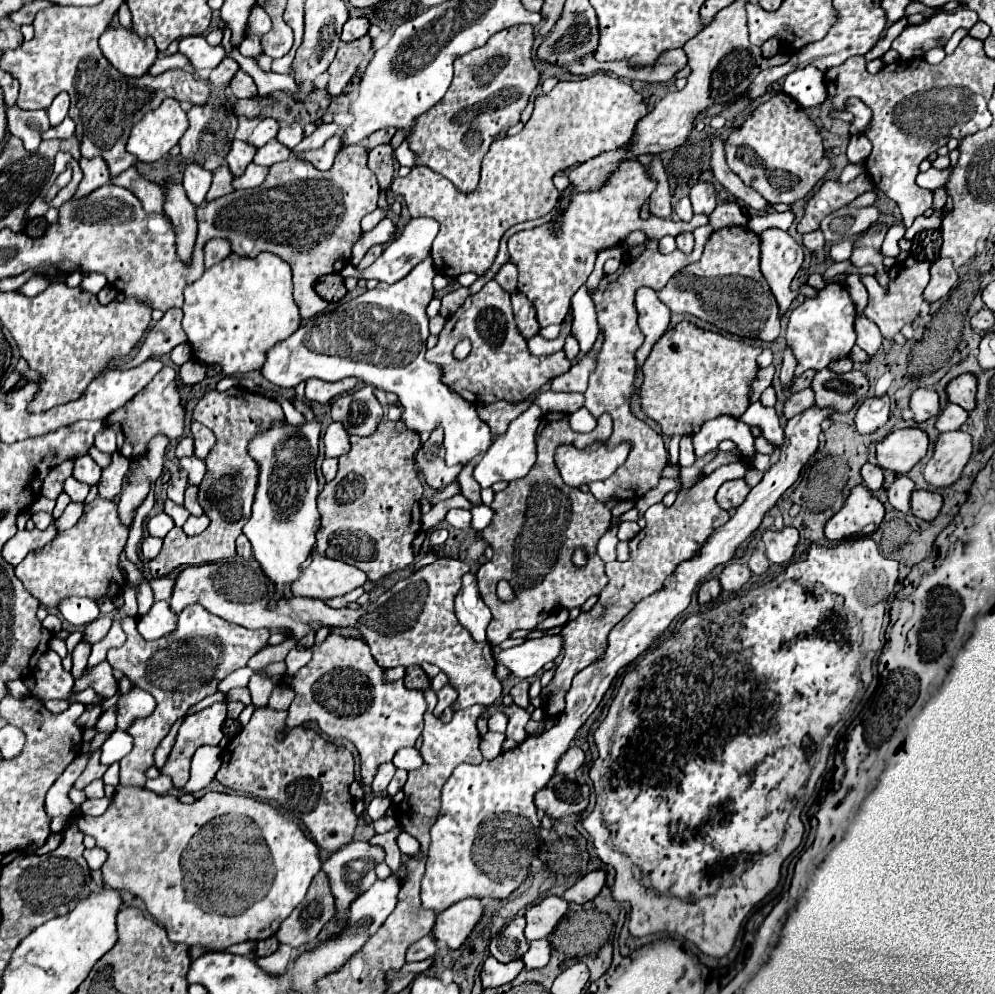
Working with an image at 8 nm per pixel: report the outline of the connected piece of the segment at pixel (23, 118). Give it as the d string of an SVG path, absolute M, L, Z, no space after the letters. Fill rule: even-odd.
M20 107L8 109L8 131L24 141L26 151L36 151L36 147L42 141L42 133L50 129L48 115L44 109L38 111L24 111Z

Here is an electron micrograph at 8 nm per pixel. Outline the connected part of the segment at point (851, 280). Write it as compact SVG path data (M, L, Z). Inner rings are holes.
M856 274L849 275L845 281L845 287L847 287L847 290L856 305L857 314L862 315L868 303L868 292L860 281L860 276Z

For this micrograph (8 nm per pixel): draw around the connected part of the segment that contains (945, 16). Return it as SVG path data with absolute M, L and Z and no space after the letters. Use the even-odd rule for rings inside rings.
M958 9L954 13L940 11L922 25L906 27L894 39L892 49L896 49L902 59L910 59L916 49L928 51L934 45L946 45L946 41L958 27L970 29L976 21L978 21L978 15L976 11L970 11L970 9Z

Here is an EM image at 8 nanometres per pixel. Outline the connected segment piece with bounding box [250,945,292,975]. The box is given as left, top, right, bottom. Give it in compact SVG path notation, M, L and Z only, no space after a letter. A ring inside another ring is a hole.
M280 945L278 951L274 951L270 957L258 957L258 955L254 953L254 949L252 949L250 955L252 955L252 959L254 959L264 971L270 971L272 975L282 975L282 971L286 971L286 967L288 967L288 959L290 959L290 955L292 955L292 947Z

